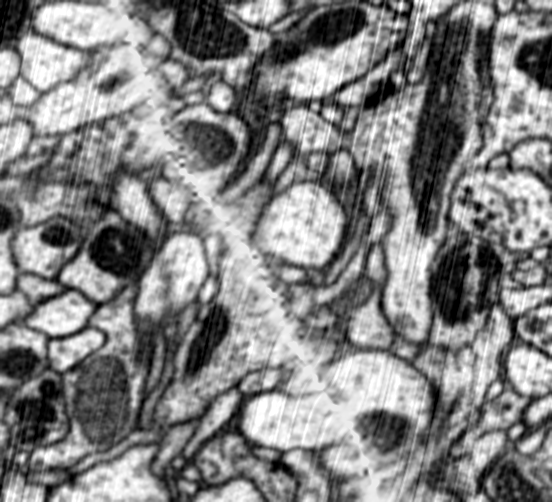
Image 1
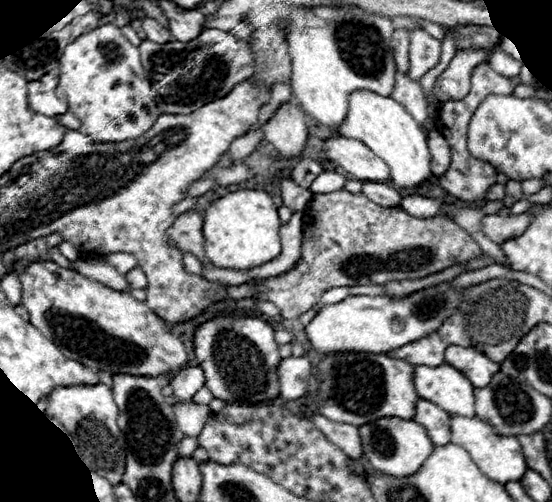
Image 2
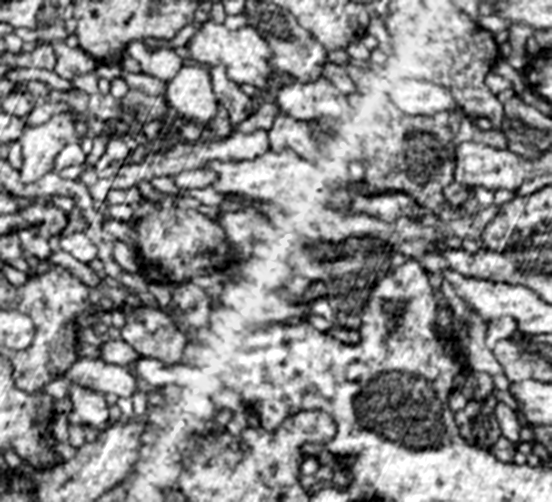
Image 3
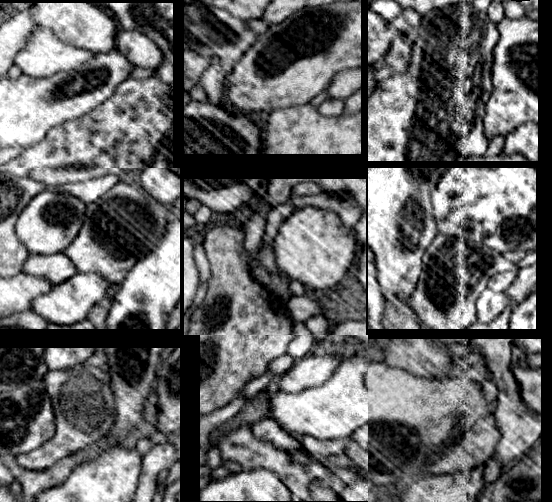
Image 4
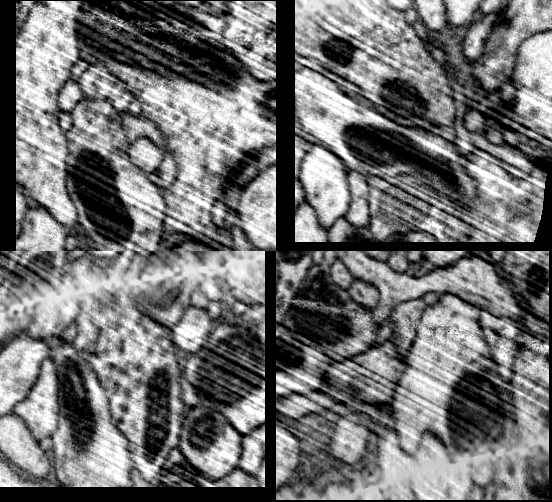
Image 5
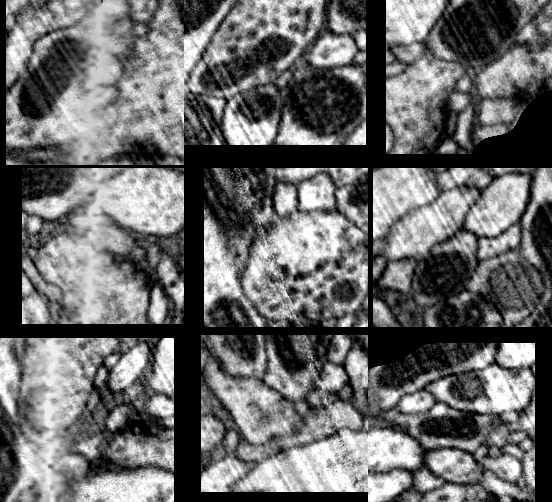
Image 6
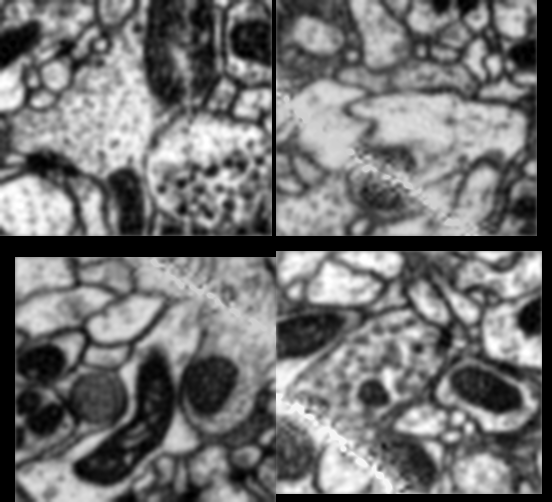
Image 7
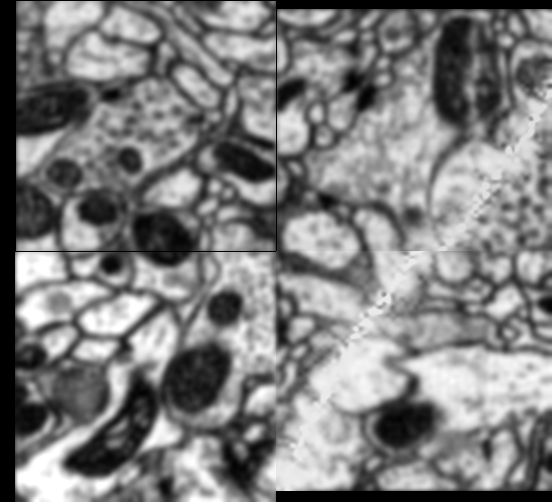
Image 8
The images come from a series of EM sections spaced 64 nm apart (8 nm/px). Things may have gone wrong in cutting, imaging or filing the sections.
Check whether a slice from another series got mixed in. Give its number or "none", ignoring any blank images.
3

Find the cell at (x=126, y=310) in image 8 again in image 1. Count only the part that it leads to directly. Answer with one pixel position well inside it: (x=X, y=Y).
(x=68, y=314)

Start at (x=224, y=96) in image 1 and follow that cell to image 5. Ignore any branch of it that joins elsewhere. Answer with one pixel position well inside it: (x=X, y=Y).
(x=86, y=271)

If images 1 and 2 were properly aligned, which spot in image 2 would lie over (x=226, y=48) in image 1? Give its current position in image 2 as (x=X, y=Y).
(x=148, y=403)

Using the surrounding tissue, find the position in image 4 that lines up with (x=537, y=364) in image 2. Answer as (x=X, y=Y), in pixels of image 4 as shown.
(x=25, y=407)

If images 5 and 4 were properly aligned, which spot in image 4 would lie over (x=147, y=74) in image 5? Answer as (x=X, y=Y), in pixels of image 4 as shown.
(x=416, y=78)

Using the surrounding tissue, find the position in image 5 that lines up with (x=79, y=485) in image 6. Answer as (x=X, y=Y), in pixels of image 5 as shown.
(x=509, y=114)

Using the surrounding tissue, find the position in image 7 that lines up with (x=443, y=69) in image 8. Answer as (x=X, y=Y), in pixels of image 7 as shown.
(x=157, y=31)

